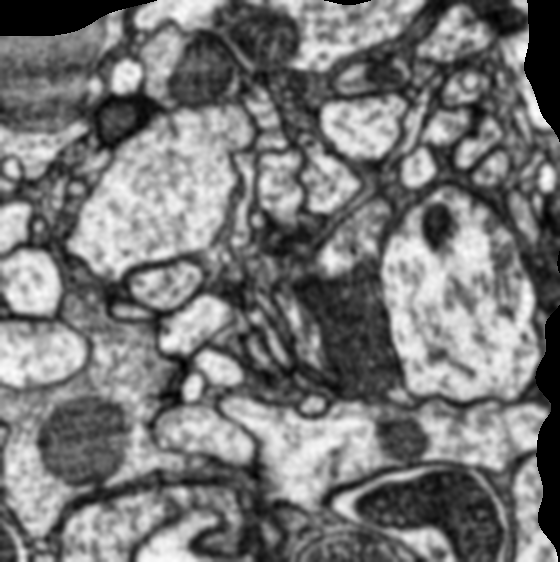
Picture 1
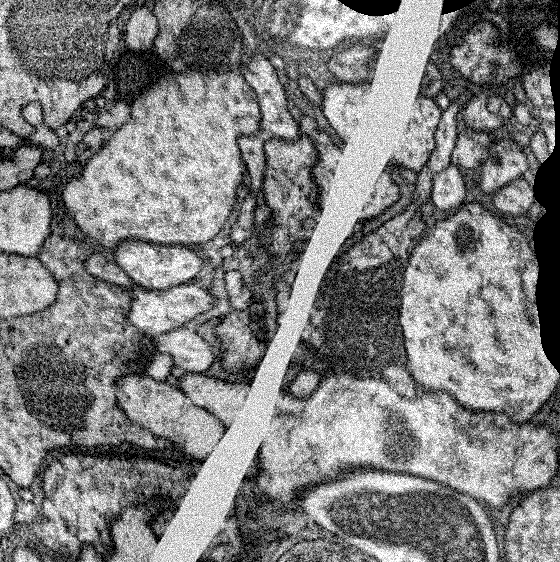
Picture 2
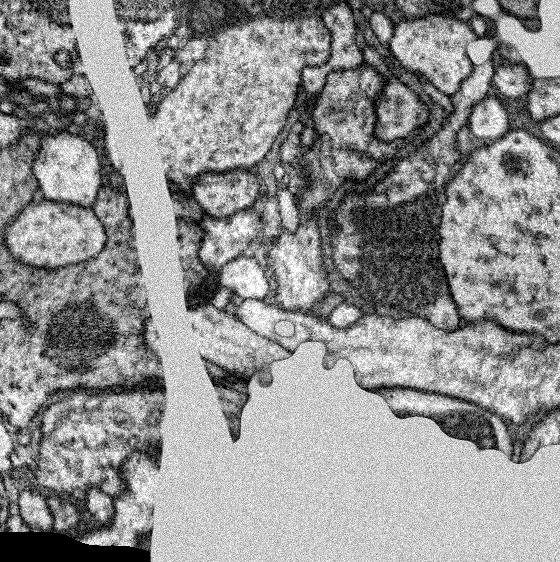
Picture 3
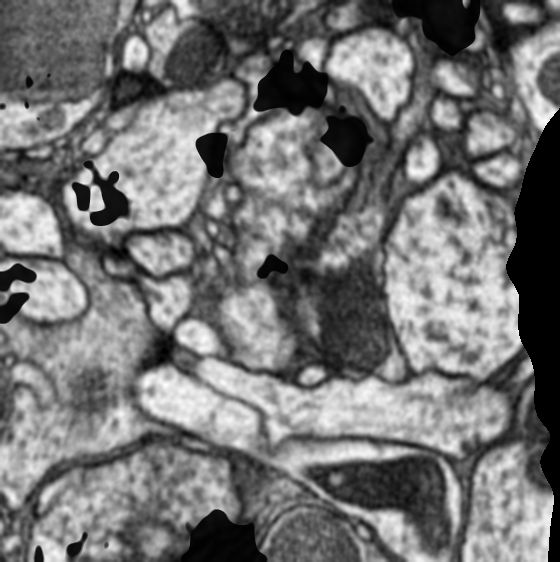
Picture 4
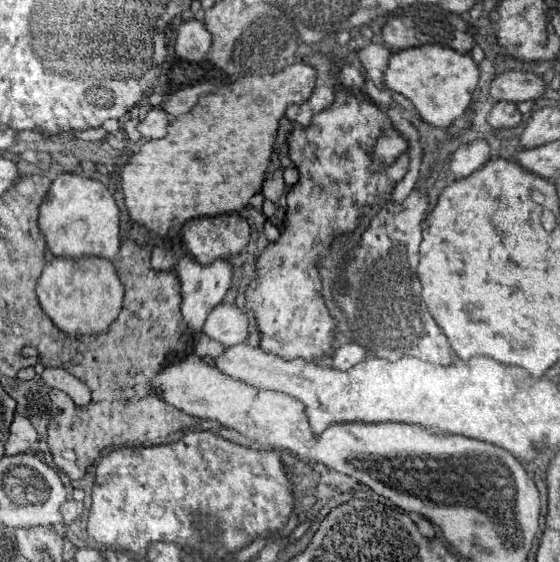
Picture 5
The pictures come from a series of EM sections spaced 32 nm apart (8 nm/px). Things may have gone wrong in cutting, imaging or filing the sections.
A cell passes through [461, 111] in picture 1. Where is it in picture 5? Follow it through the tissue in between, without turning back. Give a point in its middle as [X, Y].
[503, 116]

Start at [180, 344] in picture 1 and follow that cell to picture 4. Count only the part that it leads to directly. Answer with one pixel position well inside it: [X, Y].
[166, 301]

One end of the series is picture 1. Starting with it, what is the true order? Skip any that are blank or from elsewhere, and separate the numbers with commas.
1, 2, 3, 4, 5

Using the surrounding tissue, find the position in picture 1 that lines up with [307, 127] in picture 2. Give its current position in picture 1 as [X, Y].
[301, 139]

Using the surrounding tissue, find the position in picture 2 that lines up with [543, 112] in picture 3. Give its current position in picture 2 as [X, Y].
[496, 180]

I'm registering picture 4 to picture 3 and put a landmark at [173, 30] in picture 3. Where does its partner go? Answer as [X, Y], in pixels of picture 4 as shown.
[97, 106]

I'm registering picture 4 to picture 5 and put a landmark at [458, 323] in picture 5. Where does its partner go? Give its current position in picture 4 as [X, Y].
[418, 341]

